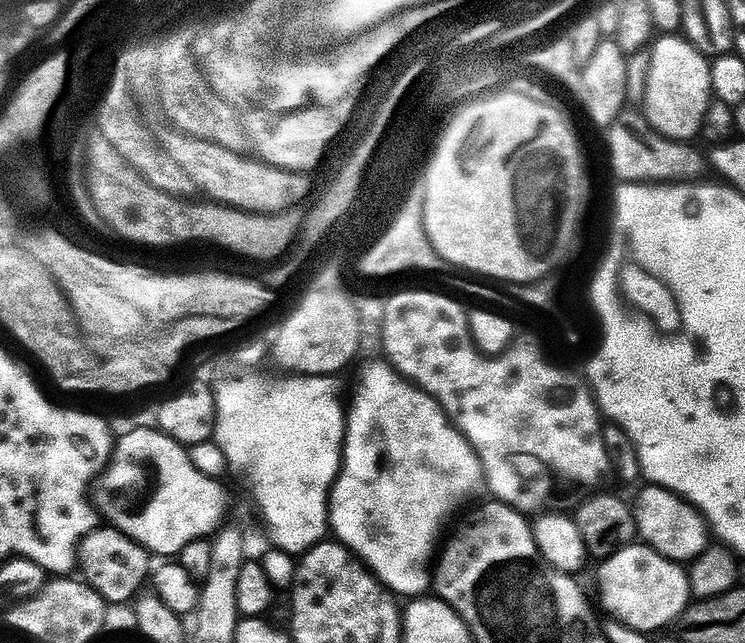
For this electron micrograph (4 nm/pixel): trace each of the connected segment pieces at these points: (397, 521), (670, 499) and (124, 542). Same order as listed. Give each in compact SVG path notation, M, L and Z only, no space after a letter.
M381 362L381 364L368 364L365 366L364 369L361 370L360 377L357 378L356 389L353 390L352 396L350 392L350 403L347 405L346 408L346 423L344 426L344 452L343 458L341 460L340 473L336 475L336 481L334 482L334 486L332 487L332 492L330 495L328 495L328 527L330 529L331 535L335 537L335 539L339 541L339 543L343 544L344 547L350 549L353 556L355 556L356 559L359 560L360 563L363 564L364 567L367 568L368 571L371 572L372 575L375 576L376 579L379 580L380 583L383 584L389 592L395 594L397 597L404 596L403 598L419 598L429 591L430 585L433 583L434 576L430 569L433 567L434 557L437 555L438 552L438 544L436 548L436 539L439 538L440 531L442 531L444 528L444 523L446 523L447 520L450 519L451 516L454 515L455 512L458 511L459 508L462 507L463 504L466 503L467 500L470 499L471 496L474 495L476 492L475 486L472 485L472 468L474 472L474 465L476 463L476 454L472 451L472 447L468 445L468 439L464 437L464 435L462 435L462 433L458 431L455 424L453 424L452 421L449 420L443 408L441 408L440 403L438 403L436 399L434 399L432 396L428 396L427 394L425 394L425 392L416 387L415 384L405 380L404 377L401 376L400 373L392 367L391 364L387 362Z
M644 486L634 503L634 513L639 539L670 560L691 562L710 547L708 521L687 500L670 490Z
M101 526L80 544L78 572L82 580L97 591L109 606L131 605L141 593L144 578L147 574L149 577L152 563L153 557L138 542L119 532L115 526Z

